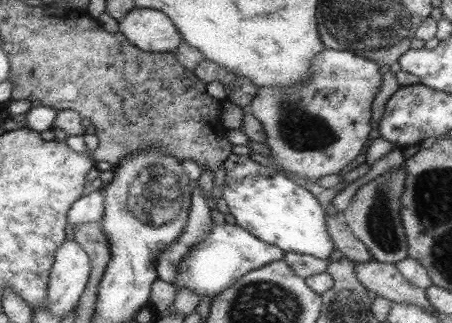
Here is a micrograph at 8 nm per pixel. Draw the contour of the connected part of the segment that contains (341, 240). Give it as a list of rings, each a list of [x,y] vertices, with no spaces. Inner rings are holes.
[[[327,216],[327,227],[335,249],[341,252],[346,259],[353,262],[371,261],[371,255],[369,255],[367,247],[353,236],[343,220],[335,218],[335,216]]]

